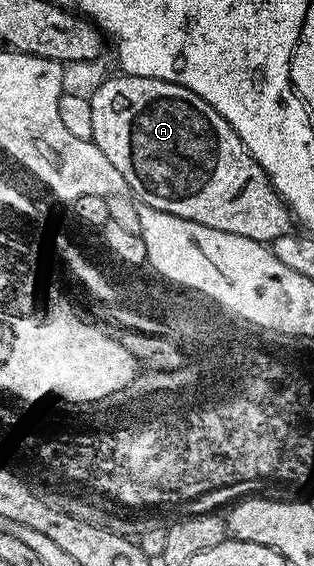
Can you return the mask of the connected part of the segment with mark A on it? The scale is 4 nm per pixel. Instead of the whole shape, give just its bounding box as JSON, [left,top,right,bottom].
[88,75,292,245]

